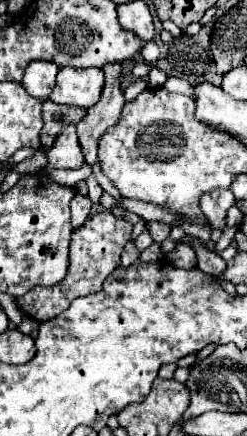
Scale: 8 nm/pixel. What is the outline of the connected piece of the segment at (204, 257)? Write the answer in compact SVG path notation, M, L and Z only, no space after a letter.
M196 251L196 255L198 255L198 269L208 275L222 273L226 269L226 261L216 251Z

